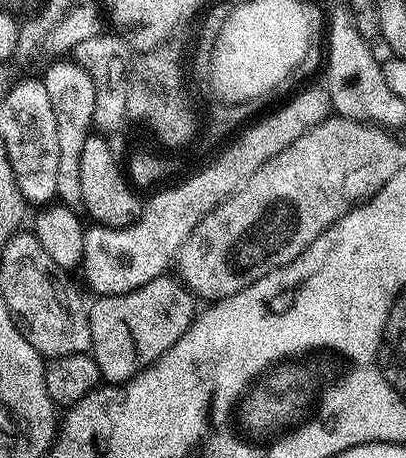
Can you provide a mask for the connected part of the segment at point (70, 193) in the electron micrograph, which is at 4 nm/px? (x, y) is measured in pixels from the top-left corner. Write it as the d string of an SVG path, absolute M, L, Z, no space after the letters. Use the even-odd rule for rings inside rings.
M52 60L42 73L50 108L54 108L54 121L58 128L58 188L56 198L65 206L79 207L82 203L82 176L80 161L82 147L94 126L94 80L75 60Z

